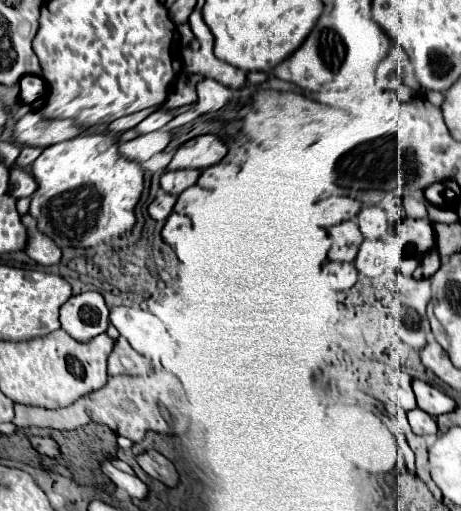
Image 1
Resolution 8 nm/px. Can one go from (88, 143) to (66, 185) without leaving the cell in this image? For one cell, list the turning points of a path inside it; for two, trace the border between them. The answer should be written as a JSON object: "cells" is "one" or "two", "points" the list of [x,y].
{"cells":"one","points":[[73,183]]}

